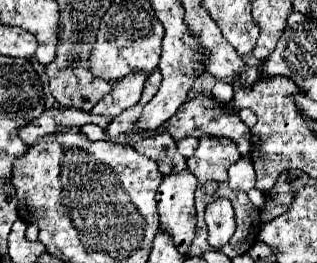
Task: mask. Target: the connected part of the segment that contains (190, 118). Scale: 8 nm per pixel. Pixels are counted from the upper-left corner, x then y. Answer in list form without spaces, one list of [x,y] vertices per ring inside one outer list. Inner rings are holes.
[[[195,95],[191,101],[187,101],[163,127],[157,129],[159,131],[167,131],[173,135],[173,139],[181,139],[181,137],[187,137],[191,135],[193,131],[203,131],[205,135],[213,135],[213,137],[229,137],[233,139],[237,145],[239,145],[239,151],[241,155],[249,155],[249,149],[251,149],[251,135],[249,135],[249,127],[241,121],[241,117],[237,113],[229,113],[225,109],[225,105],[217,103],[213,97],[205,97],[205,95]]]

